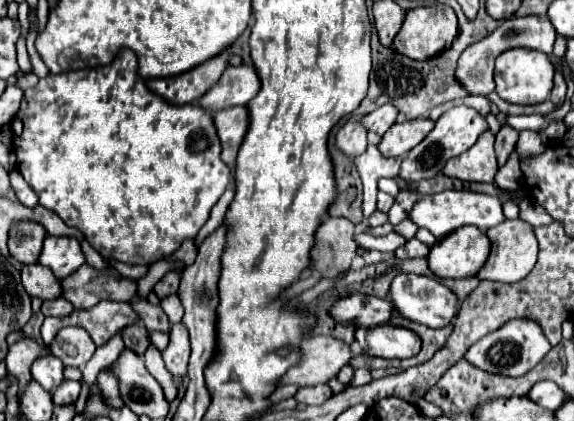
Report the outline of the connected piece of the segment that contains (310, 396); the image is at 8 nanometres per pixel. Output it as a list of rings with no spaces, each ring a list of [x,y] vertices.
[[[304,386],[298,390],[296,400],[302,404],[324,404],[332,394],[334,392],[328,386]]]

